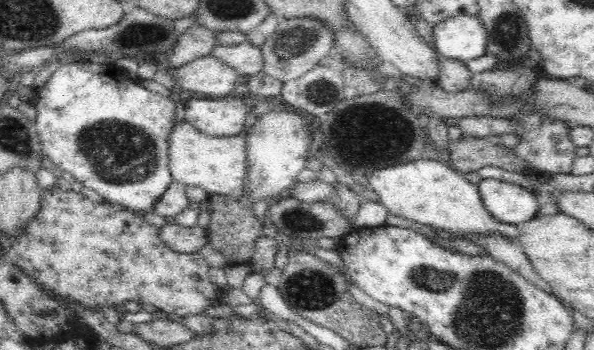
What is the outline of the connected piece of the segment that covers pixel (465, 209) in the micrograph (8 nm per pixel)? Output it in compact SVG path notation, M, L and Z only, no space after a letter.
M415 159L412 161L373 169L365 174L367 186L379 197L379 203L395 216L415 220L421 224L453 233L481 234L489 231L503 233L505 237L517 238L518 225L495 220L483 205L479 188L467 181L457 170L449 170L438 159Z

